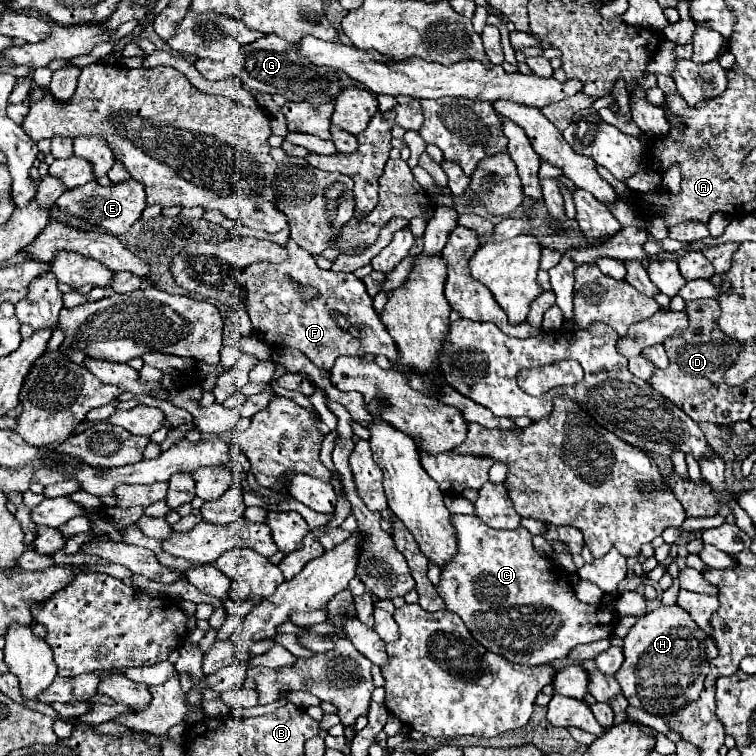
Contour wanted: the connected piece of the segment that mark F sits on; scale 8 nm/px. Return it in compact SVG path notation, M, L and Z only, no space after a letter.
M294 241L288 243L290 257L282 265L266 265L266 263L254 263L246 267L244 273L238 275L238 283L246 287L246 309L254 327L254 335L270 349L278 351L282 347L298 349L302 351L316 367L330 371L336 357L340 355L356 355L362 357L366 353L374 355L386 355L394 367L394 341L390 341L390 335L386 333L378 313L372 307L372 297L366 293L364 283L354 277L352 273L334 273L320 269L312 255L298 247Z

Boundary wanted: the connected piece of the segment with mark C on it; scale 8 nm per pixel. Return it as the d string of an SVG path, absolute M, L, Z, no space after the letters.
M452 515L450 521L456 529L458 553L446 565L442 565L442 575L436 591L444 599L446 609L456 613L464 621L464 625L480 641L480 645L506 657L508 661L520 665L552 663L556 659L564 659L568 651L580 643L608 639L614 623L620 617L646 615L646 599L636 591L620 593L616 597L616 607L612 609L606 607L604 603L598 603L598 607L582 603L576 597L564 569L558 565L554 567L550 559L534 551L532 533L528 533L524 527L518 527L514 531L490 529L476 515Z

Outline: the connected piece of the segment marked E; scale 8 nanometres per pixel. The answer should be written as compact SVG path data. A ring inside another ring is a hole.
M128 179L118 185L110 185L110 187L102 187L96 181L90 181L82 187L74 187L74 189L64 191L56 199L56 207L68 215L74 215L78 219L84 219L84 221L104 229L106 233L110 233L114 237L120 237L126 233L126 229L132 227L134 221L140 219L140 215L146 207L144 197L146 197L146 193L144 193L142 185L138 185L138 181L134 181L134 179Z

